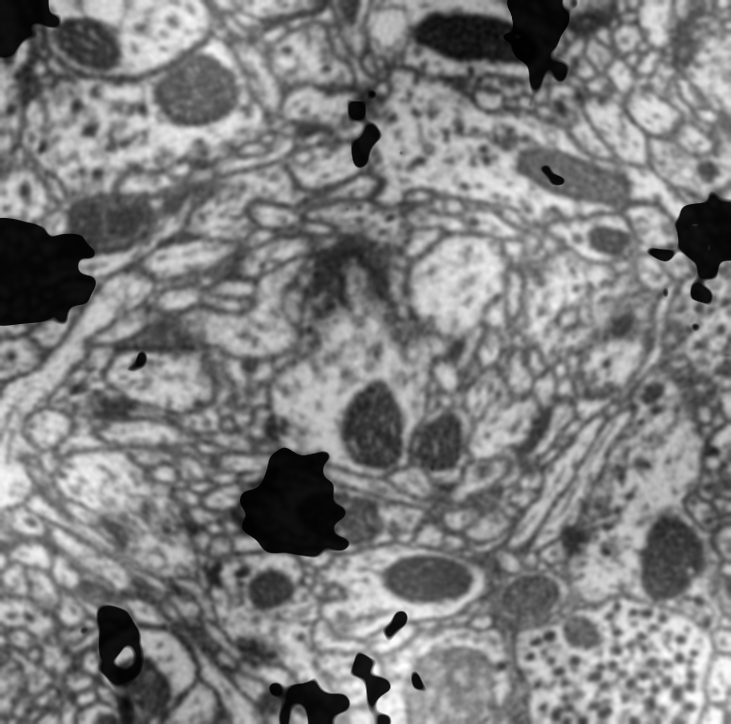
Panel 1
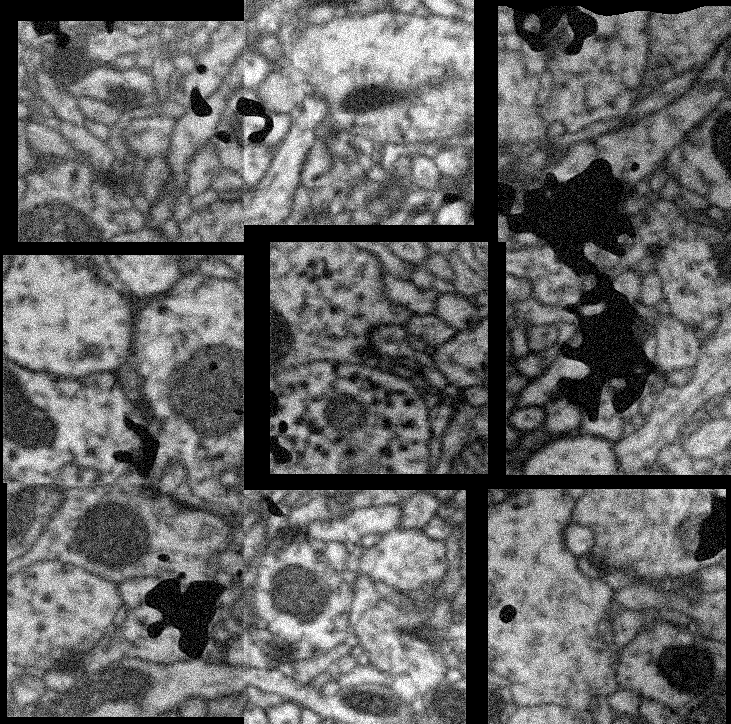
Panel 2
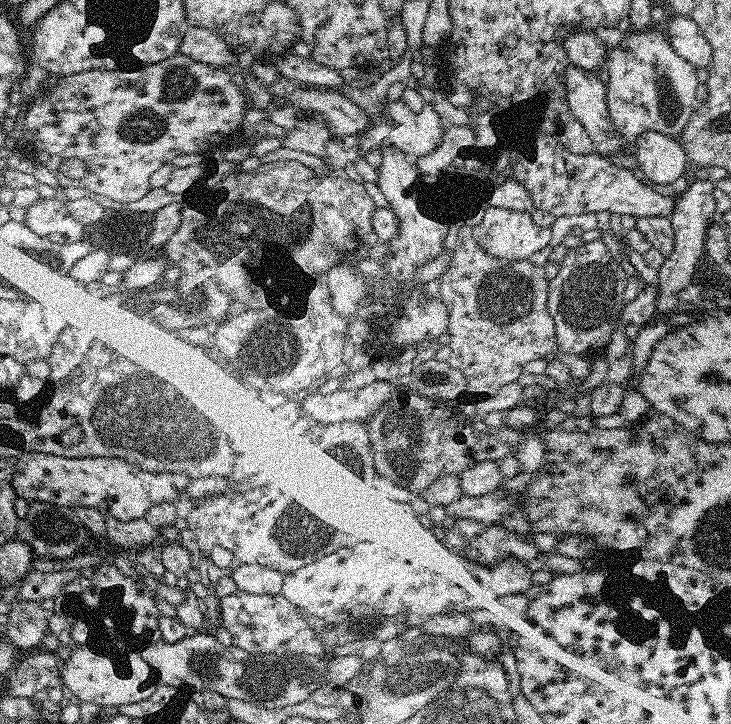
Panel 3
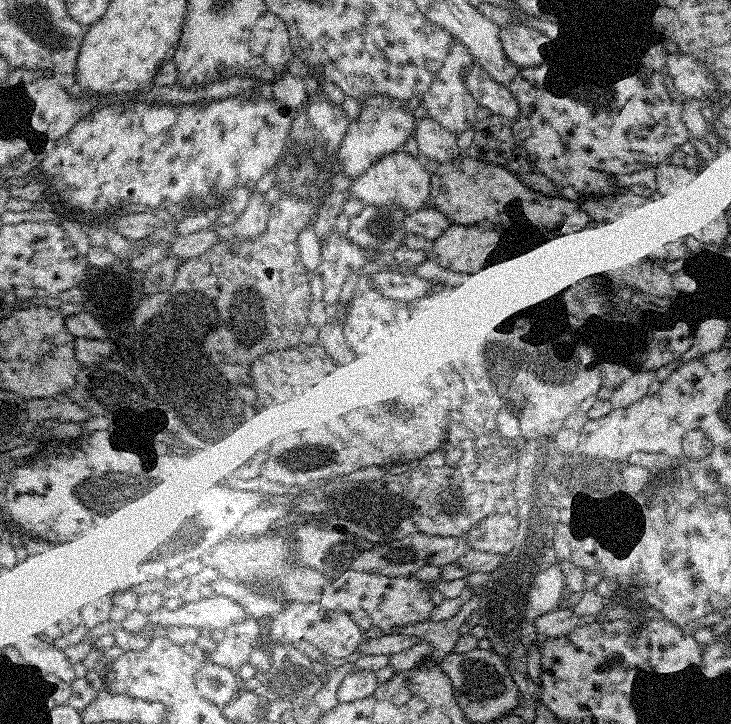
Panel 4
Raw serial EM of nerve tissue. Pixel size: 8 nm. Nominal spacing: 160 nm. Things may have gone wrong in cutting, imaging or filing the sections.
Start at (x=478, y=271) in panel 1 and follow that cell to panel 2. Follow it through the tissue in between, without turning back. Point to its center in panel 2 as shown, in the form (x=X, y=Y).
(x=407, y=560)

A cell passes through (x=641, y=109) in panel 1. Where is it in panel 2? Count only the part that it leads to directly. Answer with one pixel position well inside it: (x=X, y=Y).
(x=280, y=92)

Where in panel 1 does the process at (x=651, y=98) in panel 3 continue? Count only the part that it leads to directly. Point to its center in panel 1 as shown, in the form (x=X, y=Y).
(x=692, y=140)

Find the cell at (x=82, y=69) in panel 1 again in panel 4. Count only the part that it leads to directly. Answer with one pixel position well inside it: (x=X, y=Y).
(x=140, y=33)

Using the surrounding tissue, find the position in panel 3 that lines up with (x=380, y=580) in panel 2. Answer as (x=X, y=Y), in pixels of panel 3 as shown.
(x=521, y=263)

